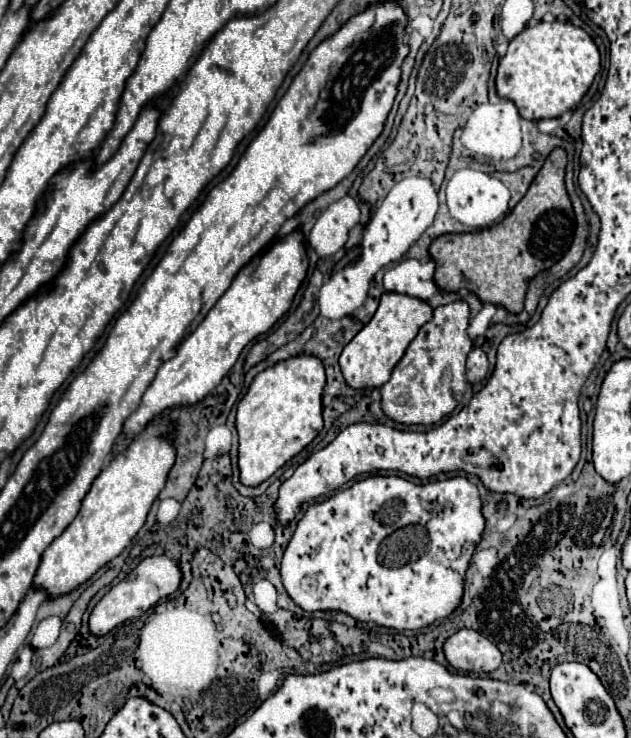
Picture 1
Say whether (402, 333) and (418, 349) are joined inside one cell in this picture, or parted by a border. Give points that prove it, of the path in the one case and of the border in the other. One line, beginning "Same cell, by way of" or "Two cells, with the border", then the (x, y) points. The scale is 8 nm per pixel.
Two cells, with the border (379, 389), (384, 383), (388, 382), (393, 368), (402, 359), (408, 345), (414, 340), (422, 325), (432, 318), (433, 308)

